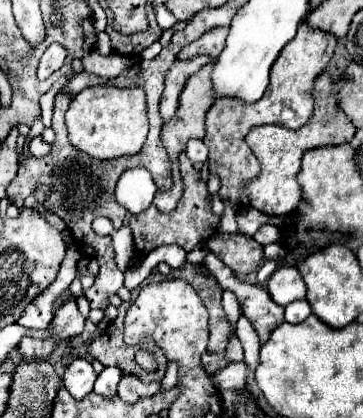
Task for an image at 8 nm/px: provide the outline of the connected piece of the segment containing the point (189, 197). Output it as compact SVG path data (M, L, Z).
M179 154L179 168L183 176L183 196L173 212L159 212L157 208L147 208L141 214L133 214L129 218L129 226L133 230L133 242L137 252L151 252L157 246L163 244L177 244L183 250L191 252L199 242L205 242L211 238L219 226L219 218L211 212L211 206L207 204L207 184L201 180L199 172L193 168L187 154Z

